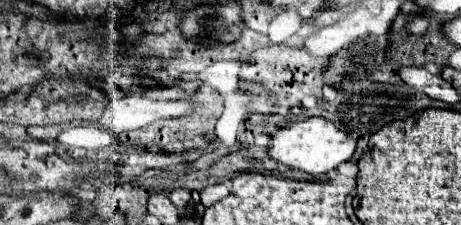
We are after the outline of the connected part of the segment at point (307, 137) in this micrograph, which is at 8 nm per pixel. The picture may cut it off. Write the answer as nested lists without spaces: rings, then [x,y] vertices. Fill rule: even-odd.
[[[310,117],[304,121],[290,123],[290,129],[278,129],[272,133],[272,145],[268,149],[270,157],[310,175],[324,175],[332,169],[338,169],[340,163],[348,161],[356,151],[356,141],[332,121],[322,117]]]

